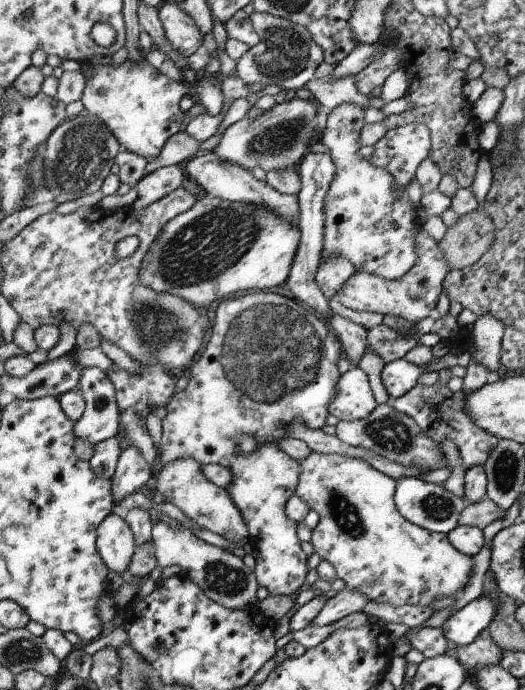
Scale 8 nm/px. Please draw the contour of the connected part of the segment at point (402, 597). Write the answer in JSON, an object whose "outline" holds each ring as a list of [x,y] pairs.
{"outline":[[[312,451],[298,464],[301,466],[301,477],[296,495],[319,517],[310,540],[314,552],[334,566],[337,578],[344,580],[350,590],[368,596],[370,601],[387,602],[393,607],[405,604],[434,606],[436,611],[455,604],[469,583],[474,560],[456,550],[446,535],[427,532],[400,515],[393,500],[396,481],[372,468],[366,460],[344,454]]]}

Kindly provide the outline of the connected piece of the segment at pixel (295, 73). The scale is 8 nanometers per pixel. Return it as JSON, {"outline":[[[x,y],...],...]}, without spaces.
{"outline":[[[255,10],[250,14],[250,21],[261,40],[237,61],[237,76],[246,85],[264,84],[266,87],[274,85],[285,91],[298,91],[314,79],[317,68],[324,62],[324,52],[312,40],[306,28],[294,24],[288,18],[278,18]]]}

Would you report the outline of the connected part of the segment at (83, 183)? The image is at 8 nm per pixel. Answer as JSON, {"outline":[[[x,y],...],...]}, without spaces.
{"outline":[[[82,112],[77,117],[68,118],[47,140],[42,154],[46,156],[47,163],[46,188],[32,198],[33,206],[54,200],[57,204],[74,201],[101,190],[121,150],[120,142],[114,137],[112,130],[98,116]]]}

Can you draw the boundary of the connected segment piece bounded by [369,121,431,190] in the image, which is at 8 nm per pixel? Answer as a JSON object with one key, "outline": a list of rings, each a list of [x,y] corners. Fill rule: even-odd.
{"outline":[[[410,122],[394,128],[374,144],[374,154],[369,158],[374,166],[388,170],[396,186],[405,190],[415,178],[416,170],[431,152],[430,130],[426,124]]]}

